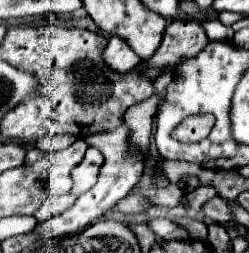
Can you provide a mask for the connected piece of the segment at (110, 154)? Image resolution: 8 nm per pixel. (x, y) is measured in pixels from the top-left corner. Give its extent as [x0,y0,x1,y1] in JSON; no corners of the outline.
[36,125,144,237]

